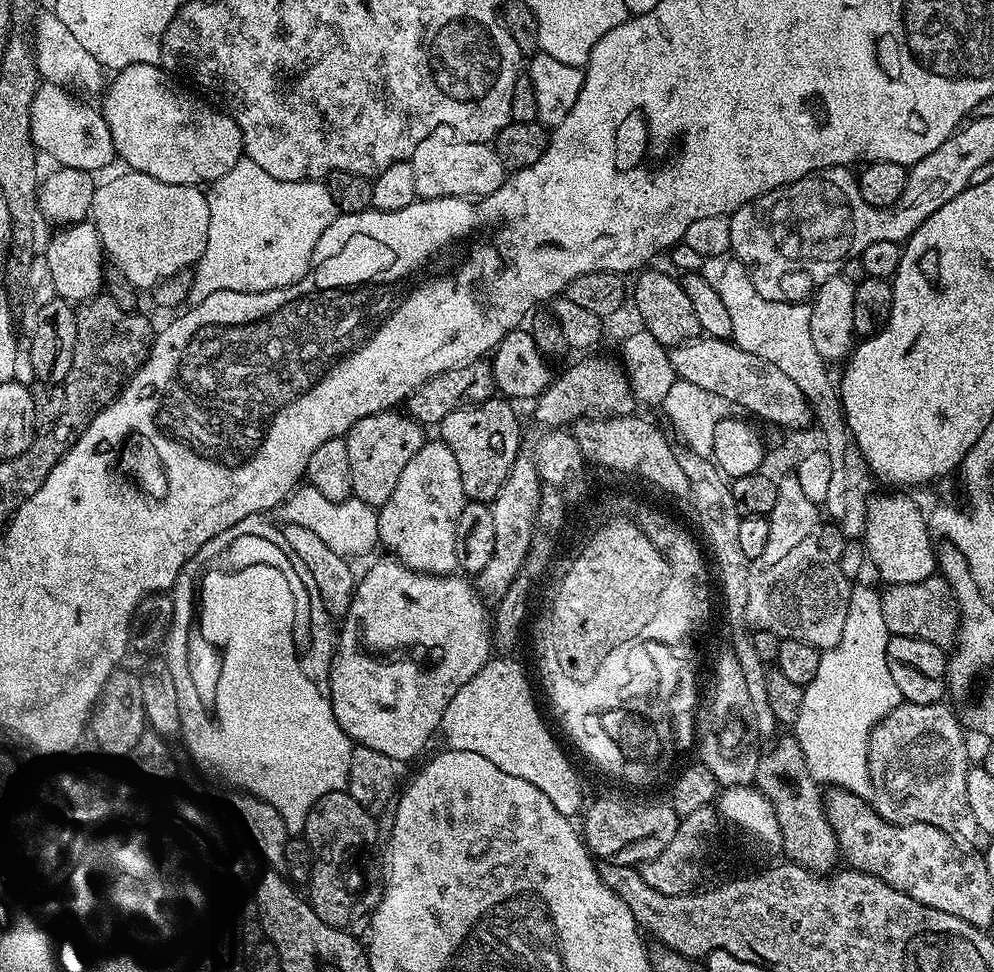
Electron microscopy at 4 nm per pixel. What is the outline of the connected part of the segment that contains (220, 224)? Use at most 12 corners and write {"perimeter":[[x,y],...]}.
{"perimeter":[[241,158],[207,189],[188,300],[294,286],[337,218],[327,183]]}

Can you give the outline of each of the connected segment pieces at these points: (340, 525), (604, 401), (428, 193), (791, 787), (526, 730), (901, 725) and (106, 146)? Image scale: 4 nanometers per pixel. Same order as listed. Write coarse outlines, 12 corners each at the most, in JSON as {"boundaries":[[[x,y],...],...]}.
{"boundaries":[[[292,494],[285,524],[317,530],[344,559],[379,545],[377,509],[351,496]],[[588,354],[536,397],[536,420],[560,430],[633,415],[627,375]],[[438,126],[414,150],[417,197],[502,186],[495,147]],[[795,735],[756,764],[791,863],[831,873],[842,853]],[[488,660],[439,731],[534,782],[558,814],[586,792],[540,717],[528,672]],[[947,703],[870,734],[876,813],[977,835],[968,744]],[[43,81],[31,138],[62,168],[94,174],[117,155],[103,113]]]}

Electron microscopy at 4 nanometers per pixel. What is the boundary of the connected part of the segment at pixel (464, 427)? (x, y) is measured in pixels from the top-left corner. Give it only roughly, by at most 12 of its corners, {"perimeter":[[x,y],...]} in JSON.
{"perimeter":[[504,398],[446,414],[438,426],[458,458],[462,490],[491,502],[520,445]]}

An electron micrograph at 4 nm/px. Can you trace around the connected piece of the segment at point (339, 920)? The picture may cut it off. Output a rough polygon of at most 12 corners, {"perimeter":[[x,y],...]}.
{"perimeter":[[346,790],[326,794],[302,836],[306,899],[347,929],[364,884],[357,862],[377,817]]}

